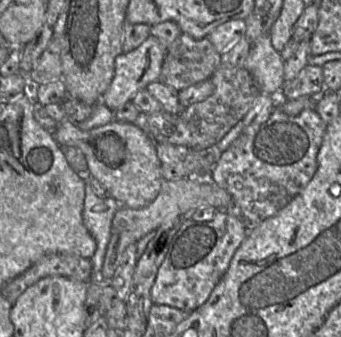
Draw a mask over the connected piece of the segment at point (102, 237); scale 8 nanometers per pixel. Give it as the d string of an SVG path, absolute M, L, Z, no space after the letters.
M86 185L83 222L97 243L95 254L90 258L93 264L93 274L88 286L91 281L107 282L99 279L99 271L110 239L112 220L116 211L122 206L124 205L110 196L107 198L97 196L90 186Z

